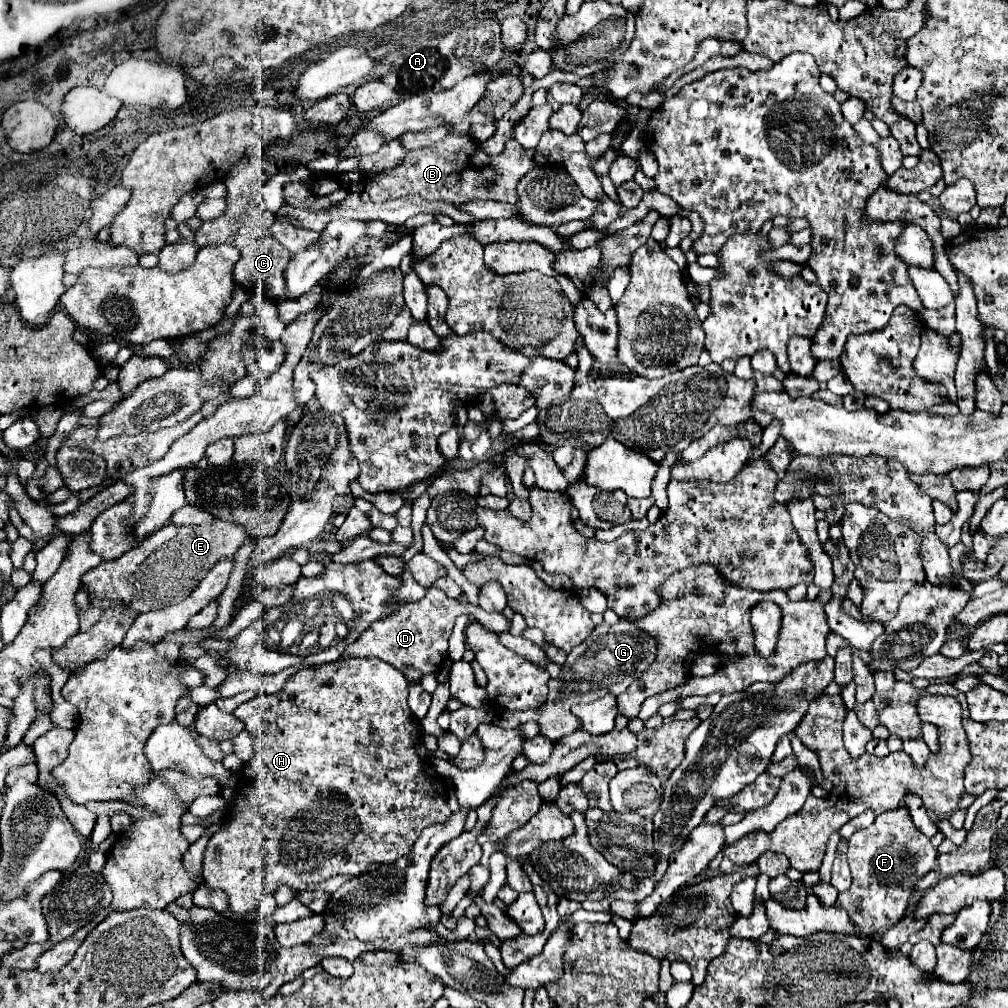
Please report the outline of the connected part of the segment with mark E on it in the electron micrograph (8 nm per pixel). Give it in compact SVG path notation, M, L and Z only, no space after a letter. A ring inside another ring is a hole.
M208 522L202 526L176 526L154 532L146 540L130 548L122 558L100 564L86 572L82 578L84 586L96 596L118 596L124 604L130 604L136 612L148 612L152 608L164 608L182 602L200 584L208 570L222 558L234 560L238 548L248 540L242 526L234 522Z

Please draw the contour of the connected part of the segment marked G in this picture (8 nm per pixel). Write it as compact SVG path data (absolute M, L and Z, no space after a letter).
M622 618L618 624L608 626L608 624L598 624L590 638L582 642L578 648L574 648L566 662L562 664L560 676L548 680L550 688L550 700L546 700L546 706L540 708L540 728L542 734L554 742L562 740L564 736L576 732L580 729L580 720L572 714L569 709L572 704L588 702L602 698L608 694L608 688L612 684L622 684L622 676L626 674L640 674L648 670L656 658L656 638L652 634L644 634L634 622Z

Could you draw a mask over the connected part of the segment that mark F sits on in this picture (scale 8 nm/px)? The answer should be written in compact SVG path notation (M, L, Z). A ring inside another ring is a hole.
M896 808L876 816L876 822L856 832L848 842L852 886L838 894L836 906L846 910L854 926L884 934L898 924L912 902L918 880L936 868L936 848L912 822L908 808Z

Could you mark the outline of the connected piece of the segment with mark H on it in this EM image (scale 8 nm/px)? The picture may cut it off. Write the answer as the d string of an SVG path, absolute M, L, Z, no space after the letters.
M348 660L346 664L334 662L318 668L304 668L304 672L296 672L294 676L290 676L282 692L256 694L248 702L240 704L234 710L234 716L244 722L248 734L254 740L254 758L240 772L242 786L236 788L236 800L232 802L234 812L228 812L224 828L210 838L204 852L204 884L226 892L230 900L230 910L234 914L254 912L260 900L268 894L274 894L276 888L282 884L294 890L306 890L310 884L324 882L332 876L358 876L366 872L372 864L394 862L412 850L412 844L426 826L450 818L450 808L446 802L446 782L416 750L416 744L420 744L420 736L424 736L424 730L408 706L406 678L392 664L386 664L382 660Z

